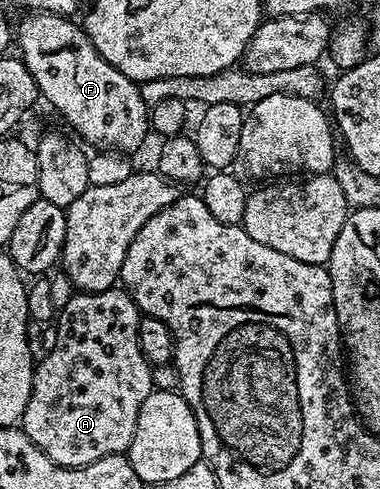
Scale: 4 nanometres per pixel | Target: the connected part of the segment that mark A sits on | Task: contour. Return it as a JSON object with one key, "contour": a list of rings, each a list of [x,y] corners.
{"contour":[[[115,286],[104,291],[75,293],[74,297],[69,299],[62,309],[59,309],[57,315],[58,324],[54,344],[43,360],[41,357],[41,360],[35,365],[32,394],[29,396],[28,406],[25,407],[20,421],[22,431],[28,434],[28,438],[40,451],[48,454],[48,458],[52,458],[52,462],[65,468],[88,466],[92,462],[100,462],[100,458],[105,456],[121,456],[129,453],[132,434],[136,432],[136,418],[139,414],[139,408],[148,394],[154,390],[154,384],[152,384],[153,367],[144,358],[143,351],[140,350],[139,346],[138,324],[142,314],[138,311],[138,307],[129,293],[125,289]]]}

